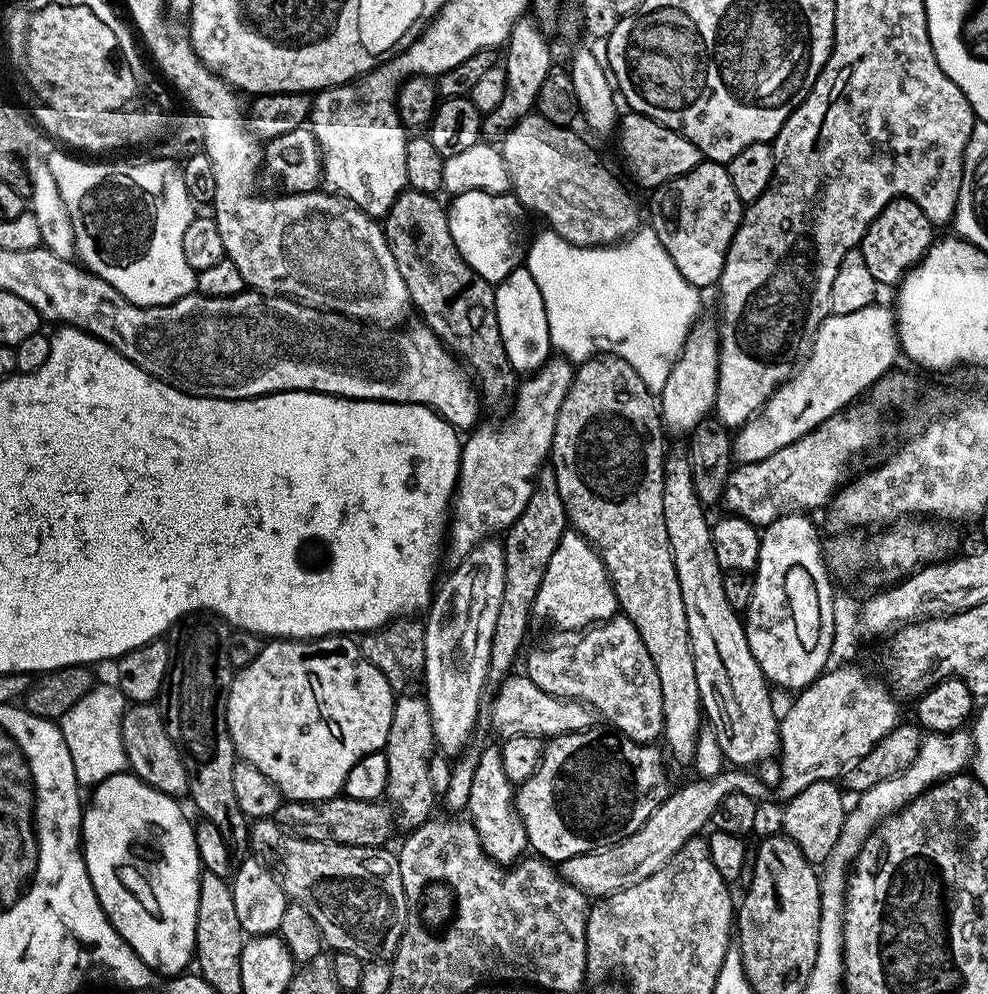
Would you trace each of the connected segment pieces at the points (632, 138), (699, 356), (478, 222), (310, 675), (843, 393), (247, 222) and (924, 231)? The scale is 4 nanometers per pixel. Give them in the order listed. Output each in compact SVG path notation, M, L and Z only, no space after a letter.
M629 111L628 117L621 119L618 124L620 148L624 151L624 160L628 163L628 172L641 184L645 190L657 188L659 184L670 182L670 178L678 178L694 166L698 166L702 159L698 146L690 142L682 134L654 122L650 117L640 112Z
M705 318L697 319L684 343L678 362L674 362L674 370L670 370L670 378L666 378L666 386L658 393L661 421L669 433L691 433L716 407L716 391L718 390L718 362L720 361L720 333L717 325Z
M466 190L451 197L452 205L446 211L450 222L450 238L458 246L458 254L469 264L473 272L482 274L493 286L500 283L521 267L526 256L524 240L524 216L526 210L515 195Z
M333 634L322 636L318 640L273 639L265 643L262 654L258 654L258 658L250 662L250 666L239 669L233 675L226 702L226 726L230 730L230 738L236 747L237 757L250 762L250 766L255 766L257 770L262 770L262 774L266 774L266 778L270 778L270 782L278 786L284 800L328 800L332 796L339 796L343 793L346 774L350 774L350 766L354 766L358 758L383 749L386 738L390 734L393 703L394 690L390 682L386 682L384 675L365 658L359 643L351 635Z
M877 302L866 306L862 310L854 310L854 314L838 314L833 316L829 314L824 321L818 326L816 336L812 340L812 349L808 351L808 356L804 359L803 364L797 368L795 374L789 378L782 386L778 386L778 390L774 390L774 394L770 394L770 398L765 404L760 407L760 411L752 416L744 423L741 428L735 429L732 436L732 454L737 465L749 464L750 462L762 462L762 458L770 458L770 454L774 454L777 450L782 450L786 446L790 446L798 438L802 438L810 430L814 430L822 422L826 422L833 414L839 412L853 403L852 399L855 396L860 396L864 391L871 389L877 380L893 371L894 365L892 364L898 357L898 341L896 339L896 318L891 307L883 308L883 303Z
M214 176L214 186L217 184L224 188L224 196L213 190L212 204L216 208L214 219L222 234L224 255L238 266L251 291L287 296L289 300L338 312L368 326L396 326L410 312L406 282L402 282L402 274L398 274L398 262L394 262L383 227L362 209L327 190L256 196L258 180L248 180L248 176L224 176L224 180Z
M899 196L887 204L882 214L878 214L874 222L870 222L858 245L862 258L866 258L866 267L870 274L874 274L877 285L899 285L904 273L924 259L928 247L934 242L932 232L934 226L930 218L922 214L922 206L918 206L918 202L910 202L905 196Z

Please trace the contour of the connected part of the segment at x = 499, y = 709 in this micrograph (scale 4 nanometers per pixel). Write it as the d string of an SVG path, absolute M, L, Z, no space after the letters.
M509 674L495 689L492 700L492 724L496 727L497 737L538 736L551 738L564 736L568 732L581 732L593 727L594 713L589 705L581 704L578 700L562 700L558 696L546 694L546 690L538 690L528 675Z

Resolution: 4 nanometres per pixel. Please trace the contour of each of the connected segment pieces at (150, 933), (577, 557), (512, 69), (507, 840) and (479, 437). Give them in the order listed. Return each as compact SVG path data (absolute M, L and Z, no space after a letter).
M121 774L106 778L102 783L95 785L91 789L92 801L87 801L82 812L82 847L84 850L84 861L86 870L90 874L90 882L94 886L94 894L98 894L98 902L102 910L108 916L108 921L114 926L114 930L123 938L126 943L133 948L146 962L146 966L152 968L153 973L165 972L165 977L171 978L181 975L185 971L187 964L193 963L196 955L196 923L198 922L198 886L200 885L200 859L198 858L198 846L196 845L196 830L193 821L188 821L184 817L184 812L180 809L181 801L174 796L167 796L158 790L154 790L144 780L131 774Z
M565 531L558 542L558 550L550 557L550 566L546 566L546 574L542 574L542 586L532 607L533 617L537 621L553 620L560 628L583 630L597 622L613 619L617 612L612 579L600 553L579 532Z
M521 18L512 27L508 35L506 49L508 57L503 57L502 67L506 70L506 94L502 94L502 103L498 110L487 113L482 120L482 136L485 141L496 142L515 126L522 117L529 115L535 109L538 90L542 90L542 78L554 66L552 52L548 49L545 33L540 31L540 25L532 18Z
M485 747L481 751L480 757L478 758L478 770L474 770L474 782L470 786L470 802L466 809L466 816L476 828L478 838L482 842L482 850L495 864L505 866L515 865L516 861L521 859L529 851L526 826L516 809L514 786L510 782L510 778L506 778L506 770L502 770L502 758L500 757L499 747Z
M563 358L549 359L537 372L519 381L505 424L481 423L471 429L469 436L472 437L463 441L460 449L460 479L456 482L454 507L451 509L450 523L446 528L446 560L449 560L449 565L462 563L472 548L489 539L490 534L500 534L511 528L513 522L522 514L522 510L526 510L526 502L530 502L536 476L540 469L545 467L552 451L558 410L570 390L573 371L573 365L569 361Z

